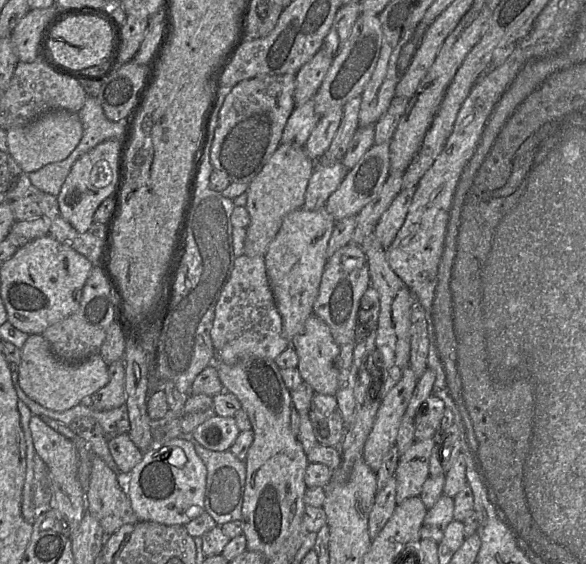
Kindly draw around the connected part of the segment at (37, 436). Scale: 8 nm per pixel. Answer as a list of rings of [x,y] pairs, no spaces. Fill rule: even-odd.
[[[32,415],[29,429],[33,446],[39,457],[46,463],[50,476],[50,509],[58,512],[65,522],[66,535],[71,535],[79,527],[86,512],[85,492],[78,479],[79,458],[76,447],[70,439],[49,427],[39,416]]]

